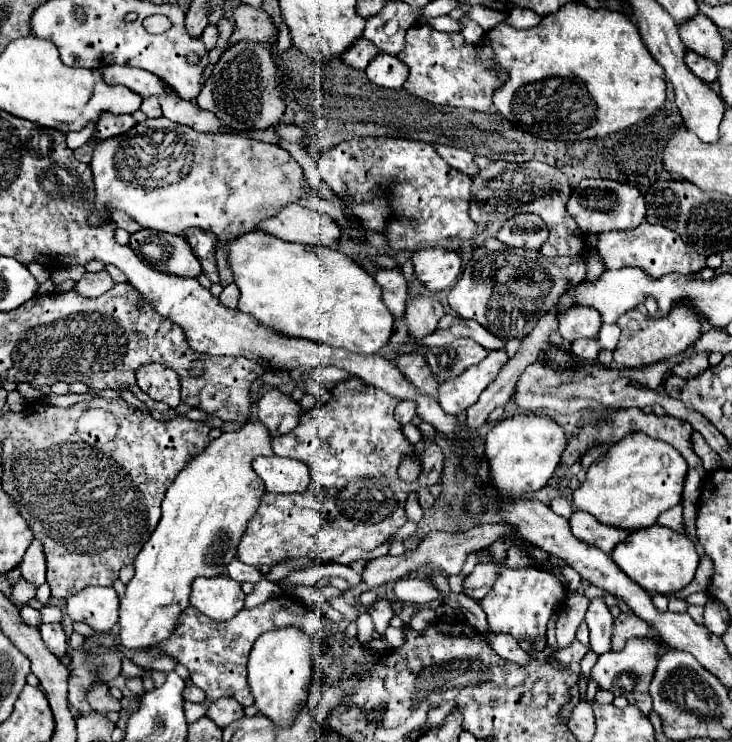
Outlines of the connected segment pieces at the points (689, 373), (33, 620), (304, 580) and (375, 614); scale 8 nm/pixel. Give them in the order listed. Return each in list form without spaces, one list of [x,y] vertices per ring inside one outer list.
[[[696,352],[696,356],[690,356],[690,358],[686,358],[684,362],[676,364],[676,366],[672,368],[672,374],[678,374],[678,376],[682,376],[682,378],[698,376],[700,372],[704,372],[704,370],[710,368],[708,356],[710,356],[710,352]]]
[[[24,606],[24,608],[20,610],[20,616],[24,618],[26,624],[30,624],[30,626],[40,626],[40,612],[38,612],[38,610],[34,610],[34,608],[30,608],[30,606]]]
[[[310,564],[308,568],[302,570],[294,570],[290,572],[284,580],[280,580],[278,584],[282,588],[286,586],[294,586],[294,584],[306,584],[306,586],[316,586],[320,578],[330,578],[330,576],[342,576],[346,582],[350,582],[350,586],[360,584],[360,574],[356,574],[350,566],[344,564]]]
[[[376,600],[370,608],[368,608],[368,614],[372,616],[372,622],[376,626],[376,630],[380,634],[384,634],[384,630],[388,628],[390,624],[390,618],[394,616],[392,612],[392,602],[390,600]]]

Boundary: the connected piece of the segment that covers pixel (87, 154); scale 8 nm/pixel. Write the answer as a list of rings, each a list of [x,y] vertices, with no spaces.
[[[92,136],[84,146],[80,146],[80,148],[76,148],[74,150],[74,156],[76,156],[76,160],[80,160],[80,162],[84,162],[84,164],[88,164],[90,160],[92,160],[92,152],[94,152],[94,148],[96,148],[96,144],[100,142],[100,138],[96,138],[96,136]]]

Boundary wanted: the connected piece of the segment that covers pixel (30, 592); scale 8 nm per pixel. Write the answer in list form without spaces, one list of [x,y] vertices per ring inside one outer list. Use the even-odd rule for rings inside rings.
[[[20,578],[16,584],[14,584],[14,588],[12,588],[12,596],[14,596],[14,602],[28,602],[30,598],[34,598],[36,596],[36,590],[38,590],[38,586],[34,586],[34,584],[30,584],[30,582],[26,582],[24,578]]]

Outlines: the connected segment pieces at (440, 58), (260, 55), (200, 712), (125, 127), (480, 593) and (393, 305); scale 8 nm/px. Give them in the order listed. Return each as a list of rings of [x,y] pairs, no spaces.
[[[416,24],[408,28],[406,46],[396,58],[410,68],[410,76],[404,82],[410,94],[440,106],[496,114],[492,96],[508,80],[508,72],[496,66],[494,50],[488,44],[468,44],[462,32],[438,32],[432,26]]]
[[[276,36],[268,42],[240,40],[228,46],[206,80],[198,96],[198,106],[202,110],[214,112],[220,120],[236,130],[266,130],[274,126],[286,110],[280,70],[272,54],[274,44]]]
[[[184,702],[184,712],[186,712],[186,720],[192,722],[194,718],[202,718],[208,710],[208,704],[192,704],[192,702]]]
[[[104,114],[96,126],[96,136],[100,138],[112,138],[128,132],[132,126],[136,126],[136,120],[132,116],[112,116]]]
[[[476,564],[472,574],[464,580],[464,594],[474,600],[482,600],[492,590],[492,584],[496,582],[498,574],[498,564]]]
[[[400,268],[378,270],[376,278],[378,278],[378,286],[382,288],[384,304],[390,308],[390,312],[394,314],[396,320],[404,318],[406,300],[408,300],[408,286],[402,276],[402,270]]]

